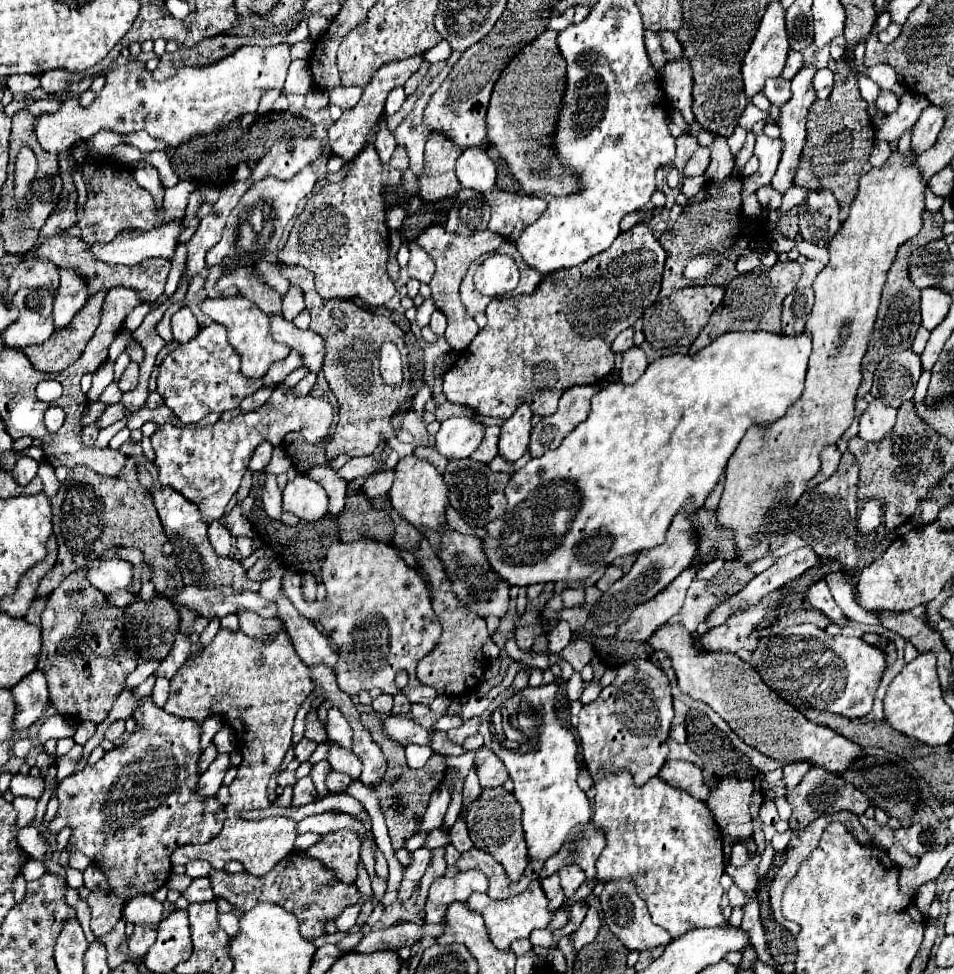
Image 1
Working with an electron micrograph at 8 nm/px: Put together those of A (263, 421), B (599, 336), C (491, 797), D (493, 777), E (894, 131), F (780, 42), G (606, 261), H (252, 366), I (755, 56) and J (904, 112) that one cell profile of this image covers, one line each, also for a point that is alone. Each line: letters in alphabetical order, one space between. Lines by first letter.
A
B G
C
D
E J
F I
H

